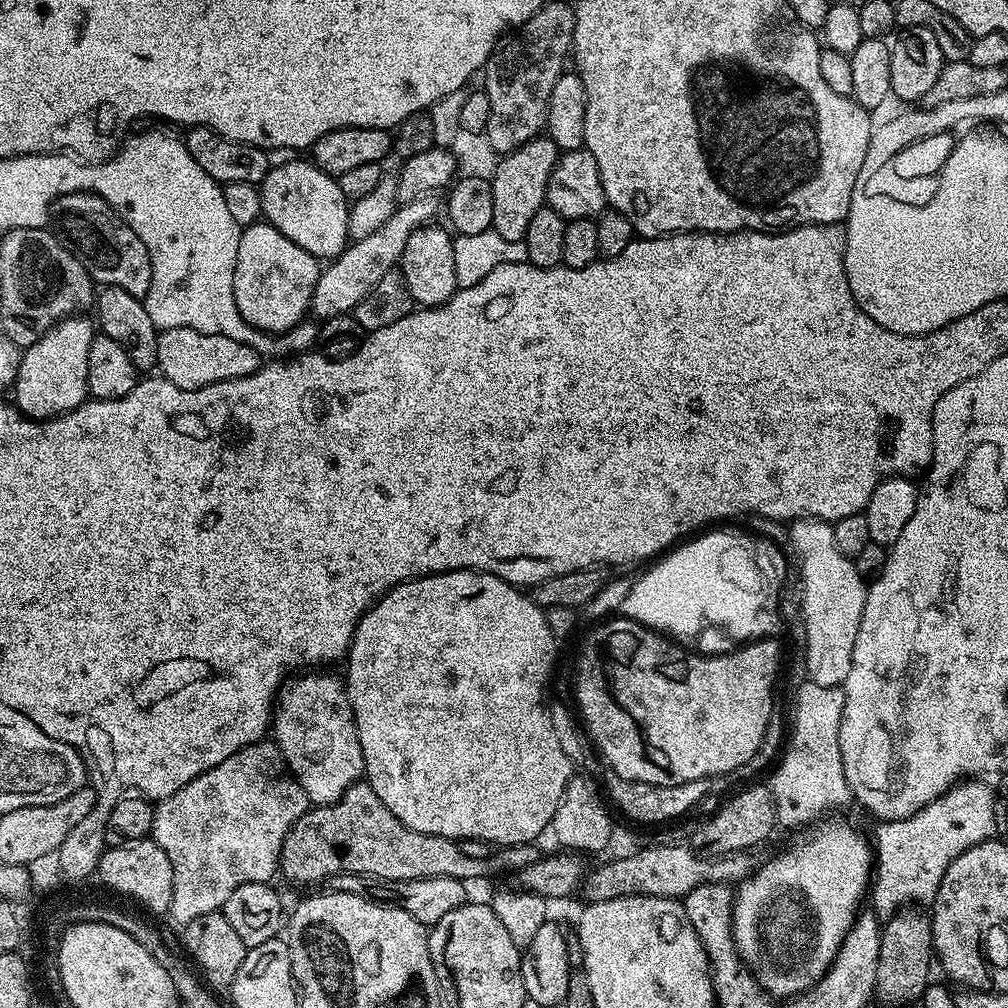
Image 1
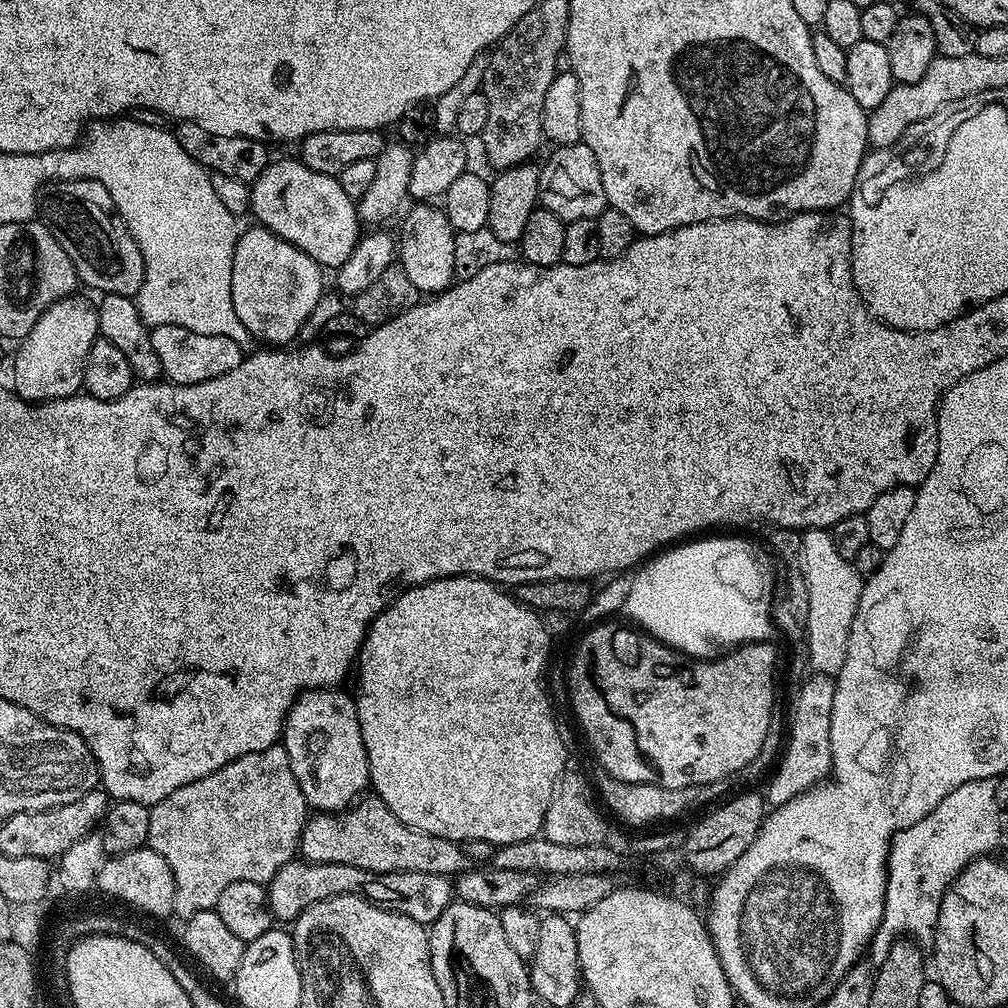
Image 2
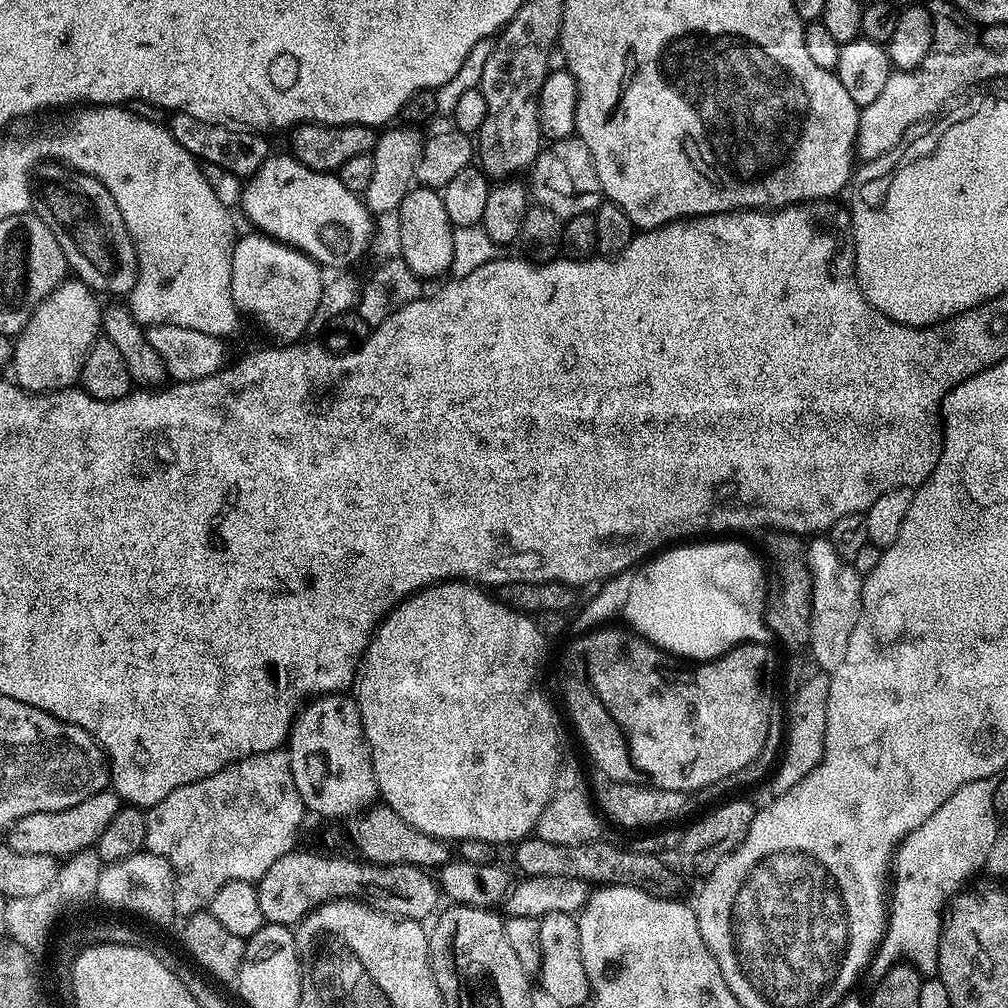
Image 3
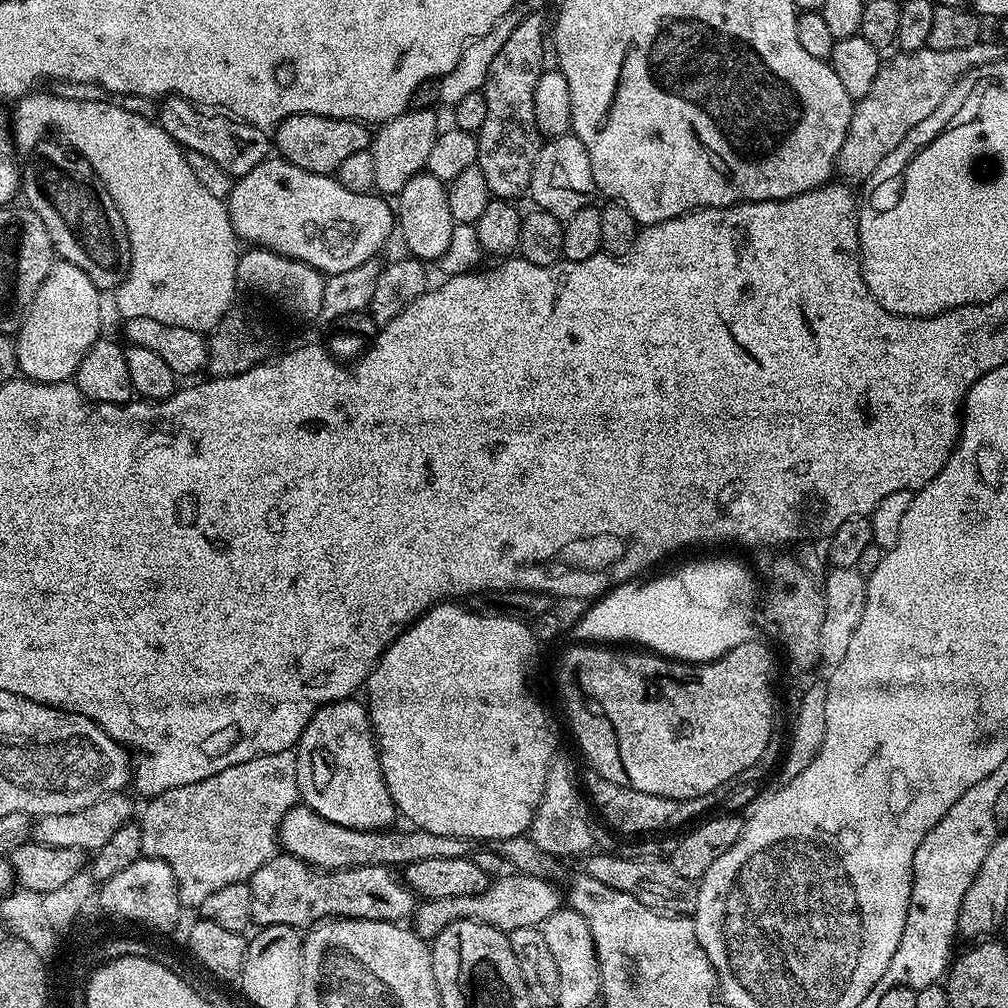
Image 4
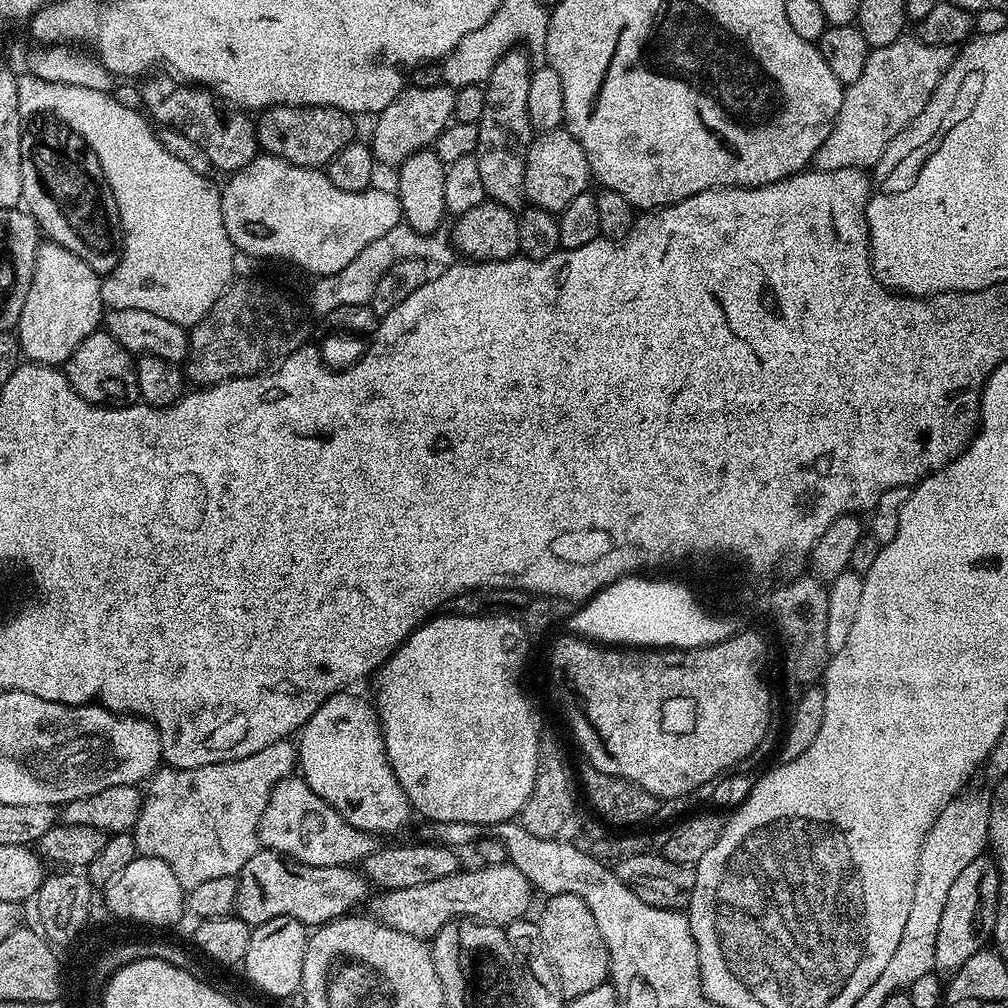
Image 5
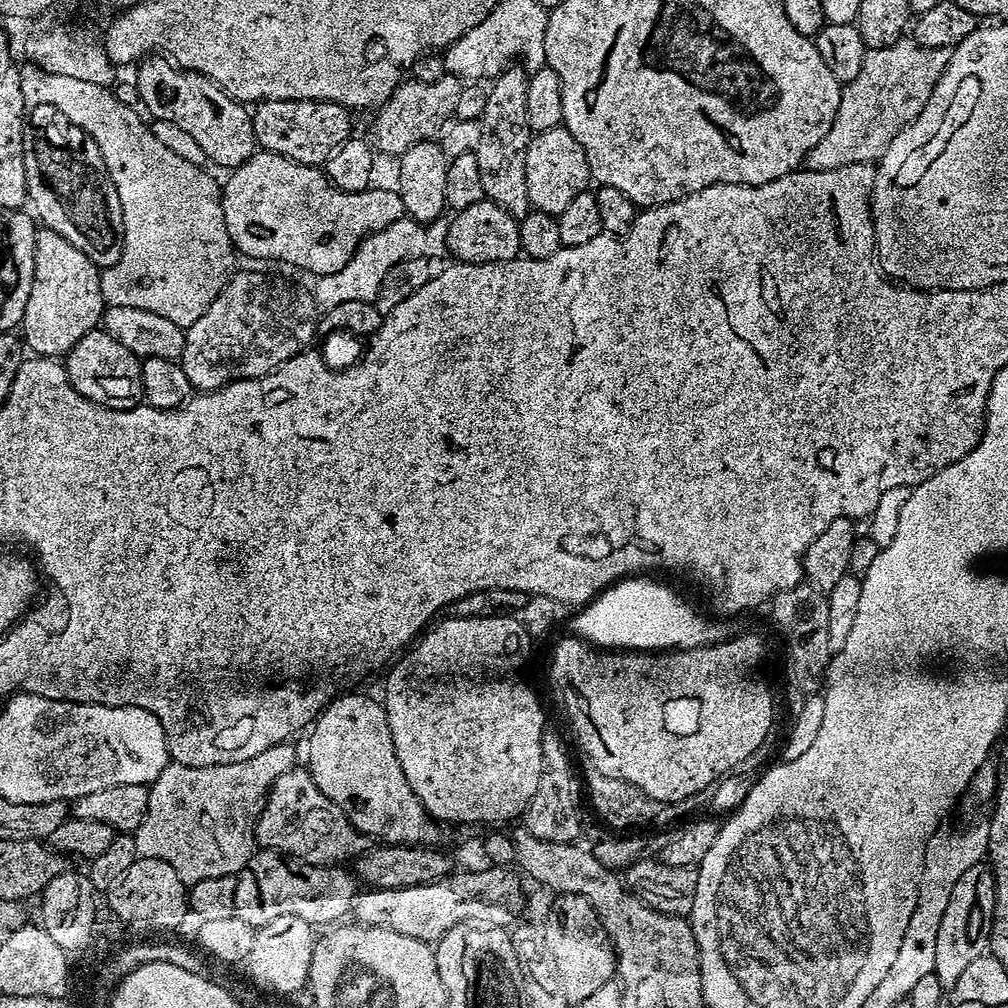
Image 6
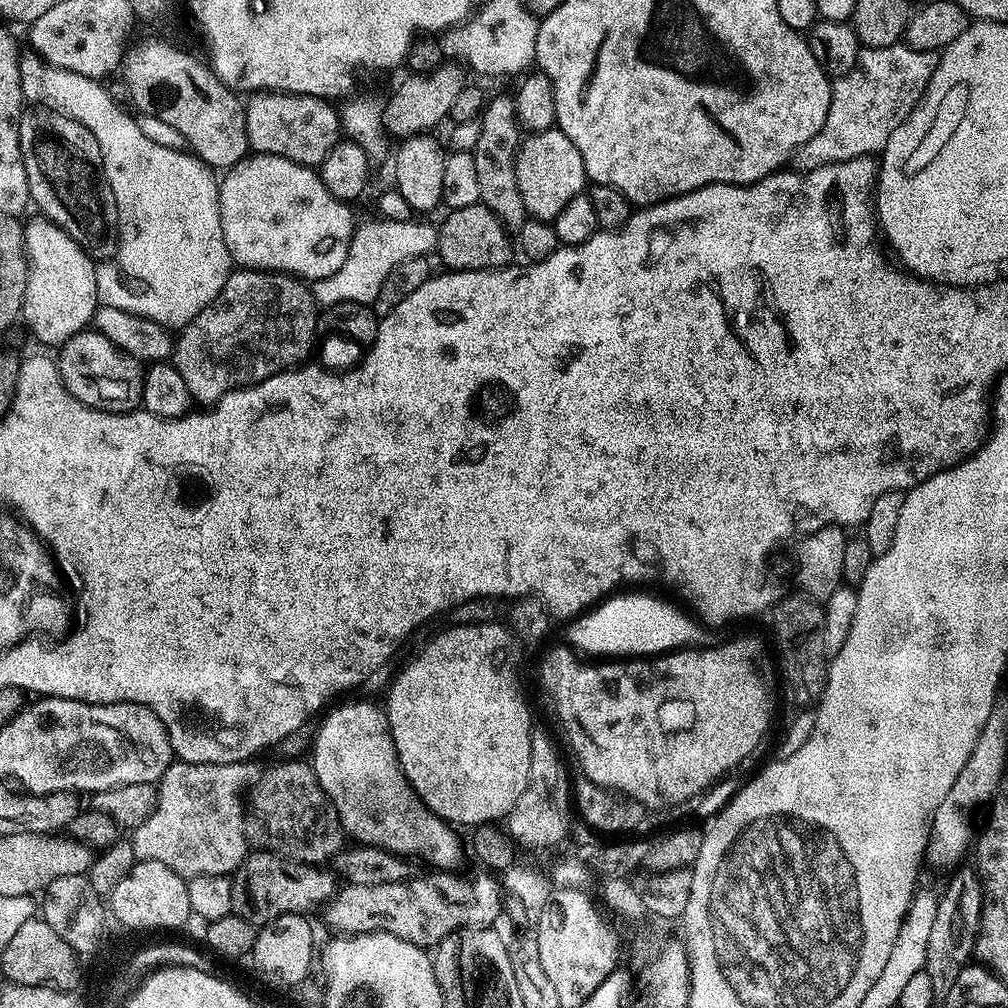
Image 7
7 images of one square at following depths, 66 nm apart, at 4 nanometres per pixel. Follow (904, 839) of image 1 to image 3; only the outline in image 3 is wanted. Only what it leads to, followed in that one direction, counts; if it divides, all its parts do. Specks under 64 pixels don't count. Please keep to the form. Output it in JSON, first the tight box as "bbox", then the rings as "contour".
{"bbox":[870,776,998,981],"contour":[[[996,776],[966,782],[966,786],[954,790],[896,849],[888,926],[870,965],[873,981],[880,980],[901,962],[911,964],[921,974],[936,972],[946,909],[963,889],[960,887],[984,868],[990,846],[996,841],[998,810],[994,806],[994,790],[997,783]]]}

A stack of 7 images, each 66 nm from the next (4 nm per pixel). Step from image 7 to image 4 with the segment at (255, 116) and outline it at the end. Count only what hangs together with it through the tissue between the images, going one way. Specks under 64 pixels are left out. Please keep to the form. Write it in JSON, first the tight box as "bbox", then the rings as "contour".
{"bbox":[274,112,373,176],"contour":[[[296,112],[276,125],[274,148],[294,166],[302,166],[302,170],[310,170],[314,174],[330,176],[335,174],[338,166],[342,166],[345,158],[350,158],[350,154],[369,151],[373,133],[370,128],[368,132],[368,128],[369,125],[363,120],[343,120],[333,116]]]}

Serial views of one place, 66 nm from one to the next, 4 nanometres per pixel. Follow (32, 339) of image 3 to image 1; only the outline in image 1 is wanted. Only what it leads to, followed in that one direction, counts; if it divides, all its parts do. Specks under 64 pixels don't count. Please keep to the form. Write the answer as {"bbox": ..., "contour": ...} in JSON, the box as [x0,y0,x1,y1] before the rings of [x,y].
{"bbox":[14,314,94,420],"contour":[[[77,314],[59,320],[34,342],[34,346],[23,349],[14,385],[14,403],[30,419],[49,420],[52,416],[63,416],[89,399],[86,362],[90,358],[94,324],[91,319],[84,318]]]}

